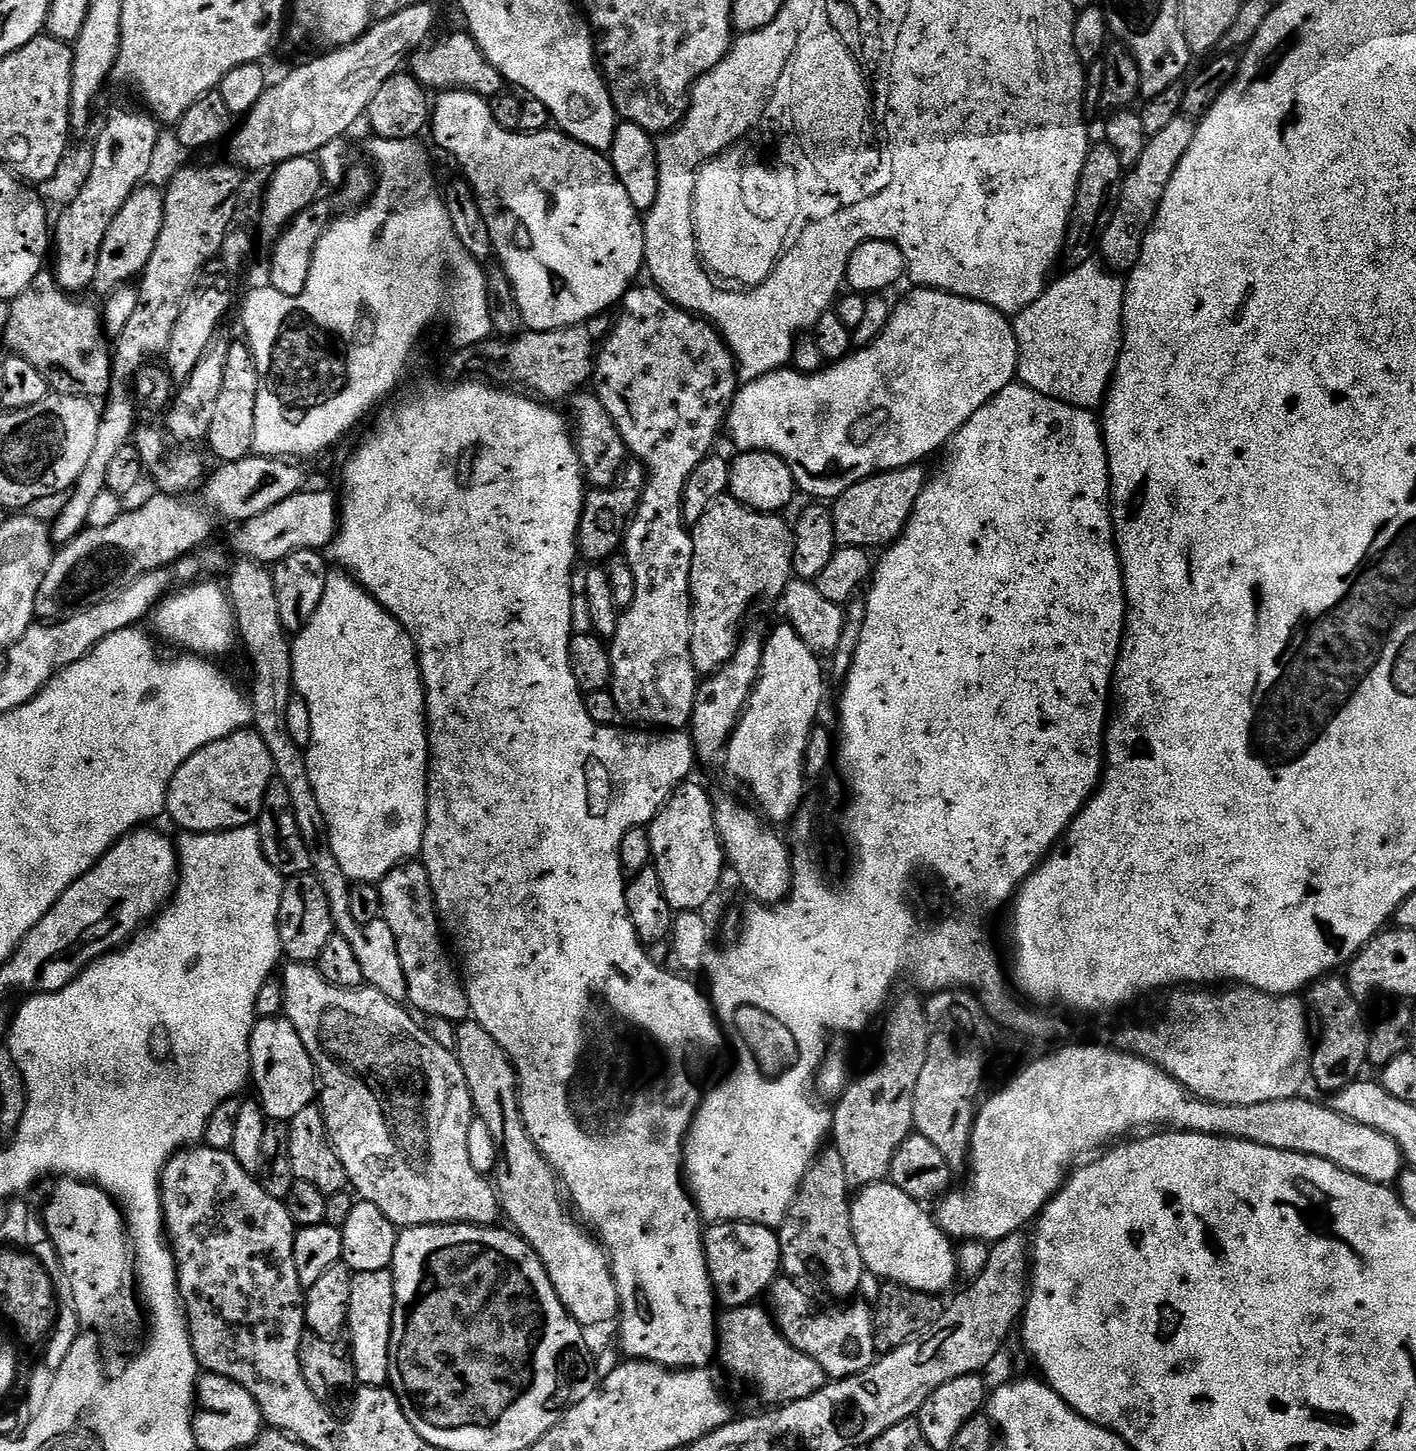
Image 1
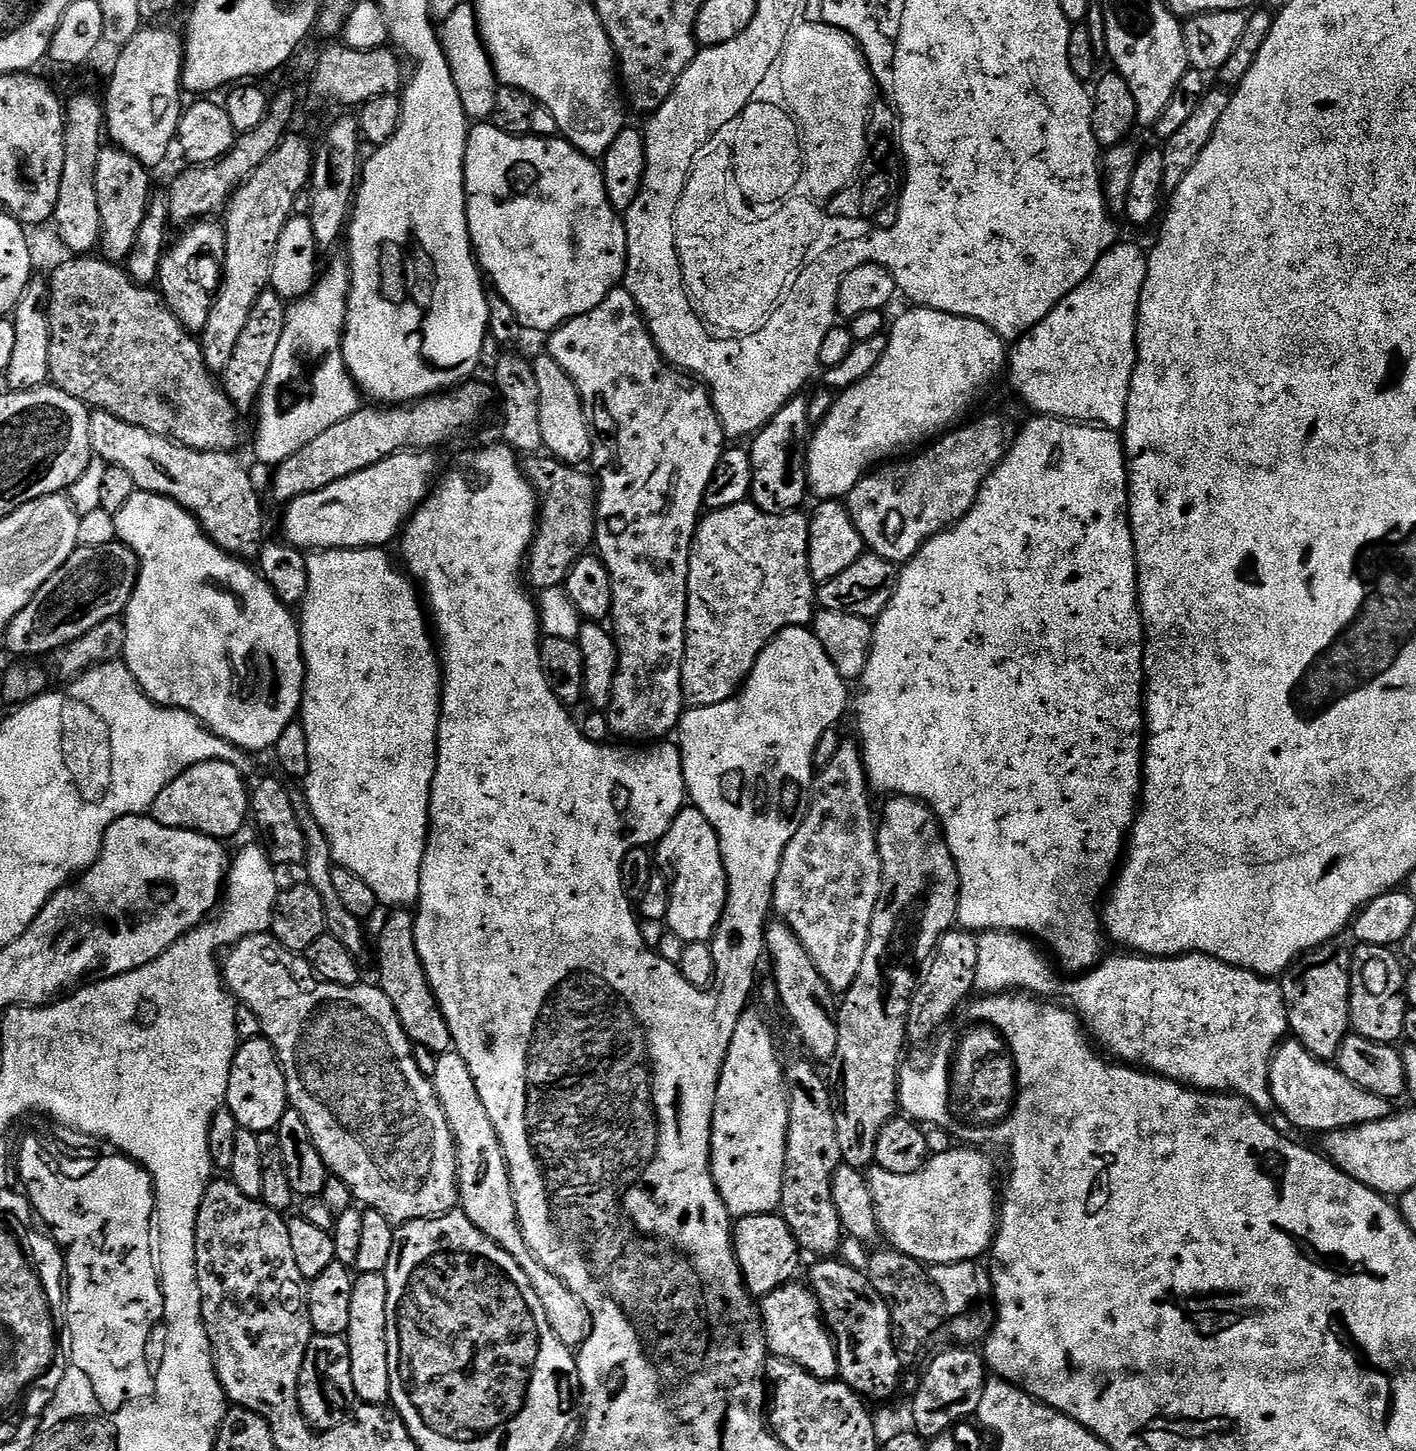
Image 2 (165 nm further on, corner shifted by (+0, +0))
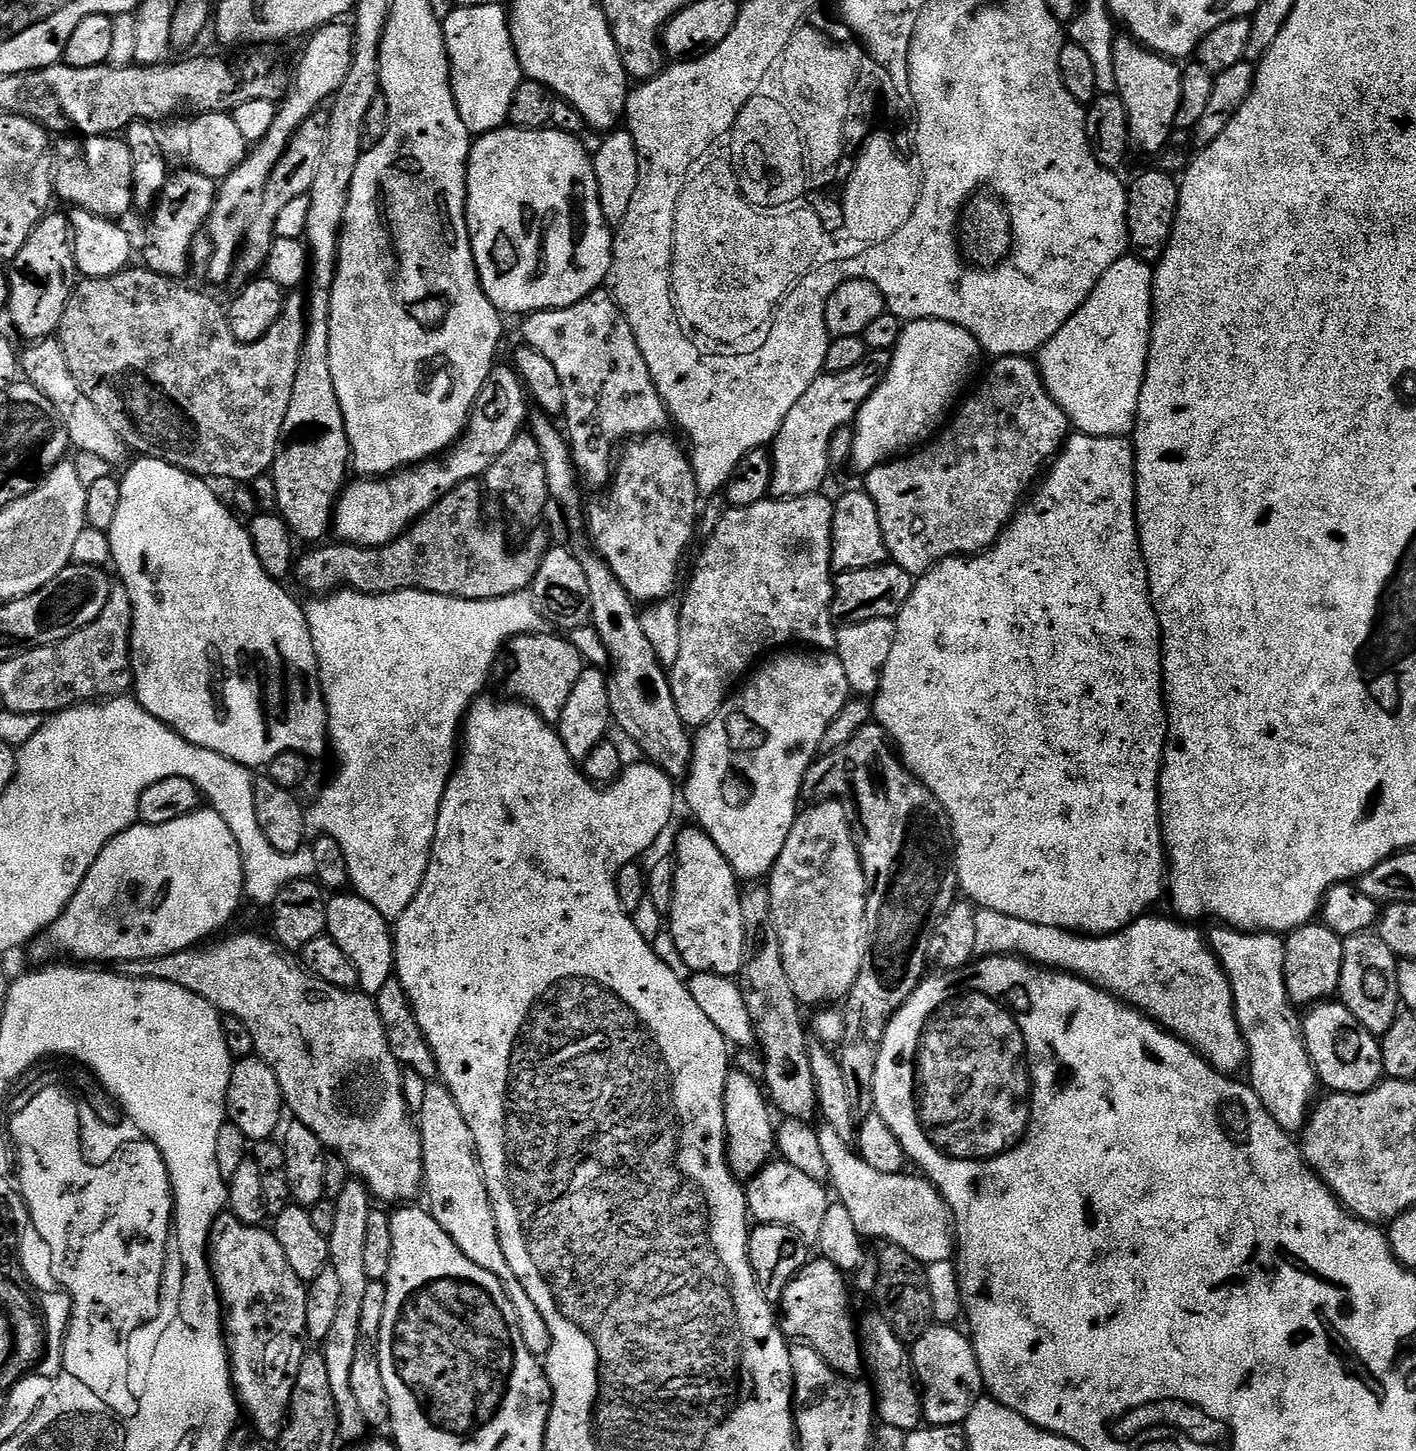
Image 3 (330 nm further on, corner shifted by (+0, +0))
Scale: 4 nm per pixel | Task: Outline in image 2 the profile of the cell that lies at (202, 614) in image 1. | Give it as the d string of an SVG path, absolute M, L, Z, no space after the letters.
M137 490L122 506L122 510L115 513L116 535L119 543L125 544L135 554L140 565L140 572L136 576L136 585L127 608L122 613L126 642L124 643L123 663L128 665L130 674L138 682L138 686L154 701L164 708L181 708L204 723L204 727L212 731L215 736L221 736L236 748L243 748L249 754L275 749L278 738L282 738L282 730L290 726L300 715L300 703L304 697L304 656L300 652L300 629L295 615L290 613L289 605L283 604L270 590L264 577L251 563L238 560L228 552L223 552L213 540L200 528L200 523L191 516L178 502L156 492L141 492Z

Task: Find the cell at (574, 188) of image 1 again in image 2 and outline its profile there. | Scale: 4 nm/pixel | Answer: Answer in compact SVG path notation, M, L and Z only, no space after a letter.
M476 122L471 125L468 133L468 140L465 142L465 162L464 162L464 190L465 190L465 214L468 219L469 238L472 241L472 250L475 253L475 259L478 261L479 267L482 269L483 275L489 280L492 279L491 287L498 293L505 302L510 306L510 310L514 310L514 314L520 319L521 325L525 329L533 328L536 332L551 333L552 329L560 327L568 320L572 320L576 316L586 314L590 310L594 310L594 306L598 306L598 302L602 302L602 298L606 298L606 294L610 294L612 289L617 287L624 279L624 267L626 266L626 258L628 257L628 243L624 237L624 225L618 219L617 209L612 207L612 203L608 200L606 194L606 182L604 181L604 173L601 165L597 163L591 156L583 156L575 146L568 143L563 138L545 138L543 136L511 136L502 130L498 130L490 122Z

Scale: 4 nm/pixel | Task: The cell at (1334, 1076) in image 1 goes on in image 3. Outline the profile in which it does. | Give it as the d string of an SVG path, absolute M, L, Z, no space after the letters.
M1322 922L1303 924L1287 933L1284 940L1284 973L1286 990L1293 1004L1315 1006L1331 1001L1340 990L1343 961L1344 940Z

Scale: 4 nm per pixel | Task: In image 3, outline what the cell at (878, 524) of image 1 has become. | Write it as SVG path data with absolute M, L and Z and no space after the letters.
M1001 356L993 359L991 363L992 369L989 370L988 377L981 382L980 389L968 401L965 399L959 405L960 413L956 417L955 415L951 417L952 425L950 425L950 420L947 427L927 446L903 458L897 458L887 464L879 464L874 470L866 473L866 480L868 480L866 491L870 494L870 498L874 498L874 506L878 506L878 522L882 522L882 538L886 542L886 550L891 563L897 564L899 568L906 570L914 578L923 576L933 566L941 564L943 560L951 559L952 556L975 556L981 552L987 552L1000 539L1005 528L1012 523L1012 518L1021 507L1022 501L1033 491L1034 485L1041 479L1045 469L1059 456L1060 449L1064 447L1064 442L1070 435L1068 415L1060 409L1058 402L1054 402L1054 398L1050 398L1035 359L1027 356Z

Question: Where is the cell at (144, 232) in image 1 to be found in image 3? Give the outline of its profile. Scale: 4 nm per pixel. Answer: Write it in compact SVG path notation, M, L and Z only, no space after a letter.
M109 134L106 136L85 136L83 138L60 138L54 144L54 188L64 200L69 200L69 205L72 208L81 208L95 216L102 216L105 220L119 221L120 216L124 216L129 211L133 211L134 205L132 202L132 163L130 162L130 150L128 149L127 139L121 138L116 134Z

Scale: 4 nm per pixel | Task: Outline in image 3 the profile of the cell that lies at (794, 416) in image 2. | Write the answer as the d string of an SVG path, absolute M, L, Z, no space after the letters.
M891 352L871 353L865 363L854 366L854 370L846 370L846 374L820 375L810 390L794 402L794 410L786 414L786 422L782 422L779 434L770 445L773 497L793 500L799 496L811 496L823 489L820 487L830 473L828 451L834 434L839 428L847 428L855 421L860 407L883 382L891 361Z

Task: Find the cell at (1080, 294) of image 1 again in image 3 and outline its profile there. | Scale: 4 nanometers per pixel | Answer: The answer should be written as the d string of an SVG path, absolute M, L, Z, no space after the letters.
M1124 255L1121 260L1114 262L1114 266L1110 266L1110 270L1106 270L1106 274L1102 274L1102 278L1098 278L1098 286L1094 286L1090 298L1086 298L1086 302L1082 302L1082 306L1066 322L1066 326L1062 326L1062 330L1058 330L1058 334L1054 334L1054 338L1050 338L1050 342L1046 342L1040 347L1038 353L1040 377L1044 379L1044 385L1050 394L1050 398L1054 398L1054 402L1058 402L1060 409L1068 415L1069 425L1071 425L1077 433L1086 436L1123 436L1128 438L1136 431L1138 398L1142 394L1142 382L1144 381L1144 375L1146 374L1148 351L1150 350L1150 338L1152 337L1153 271L1153 265L1147 260L1141 260L1139 255Z

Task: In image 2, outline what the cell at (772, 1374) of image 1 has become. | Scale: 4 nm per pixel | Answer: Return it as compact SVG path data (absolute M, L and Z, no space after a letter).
M789 1282L778 1286L759 1301L758 1323L764 1333L764 1346L778 1358L794 1362L798 1368L805 1368L819 1380L835 1380L840 1374L840 1363L836 1353L836 1343L824 1323L820 1304L807 1283Z

